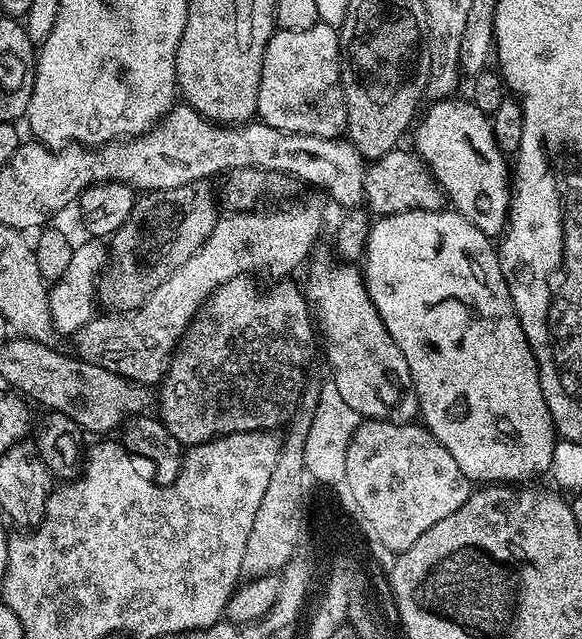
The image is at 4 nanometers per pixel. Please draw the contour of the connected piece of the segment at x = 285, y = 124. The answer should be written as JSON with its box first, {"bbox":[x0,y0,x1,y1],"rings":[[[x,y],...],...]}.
{"bbox":[257,21,346,139],"rings":[[[321,21],[300,33],[275,30],[266,46],[260,73],[257,118],[261,122],[329,139],[345,132],[346,94],[342,91],[338,36],[335,28]]]}

